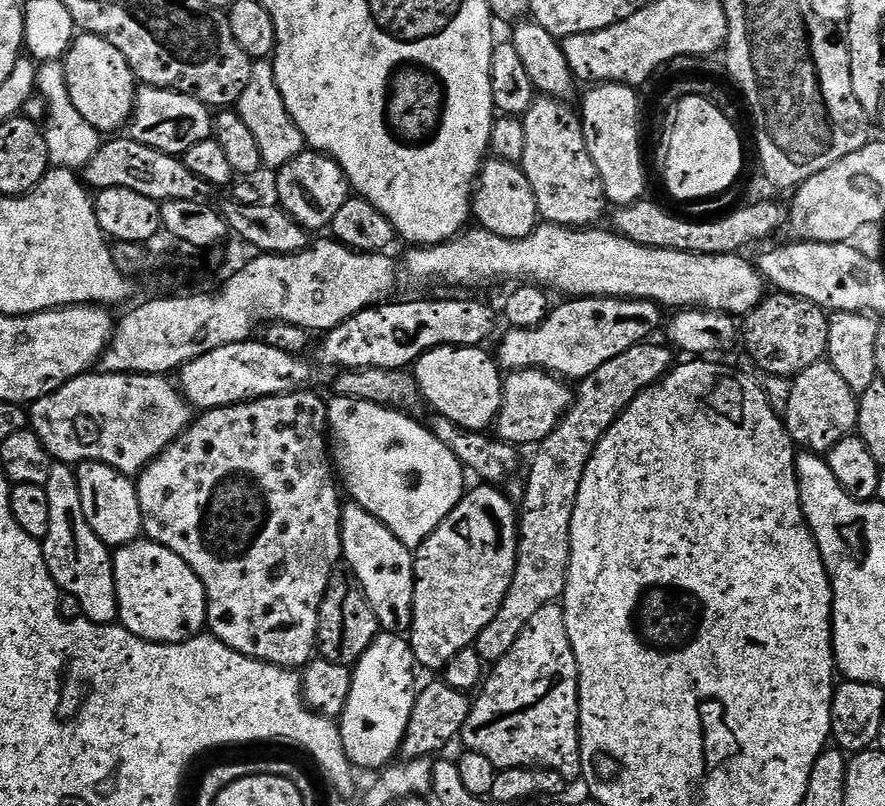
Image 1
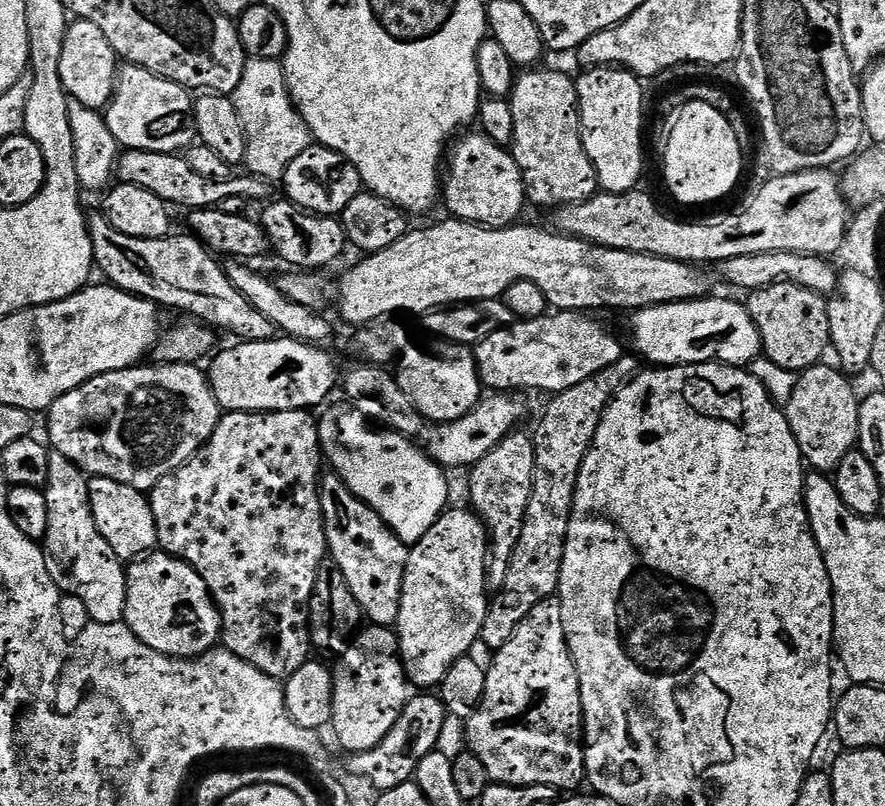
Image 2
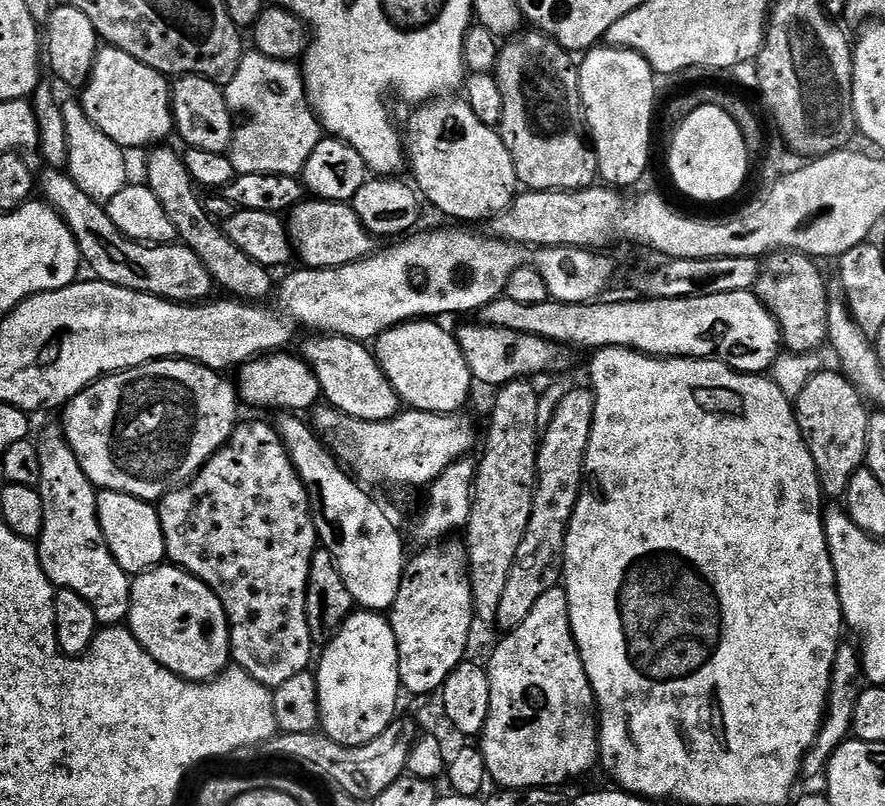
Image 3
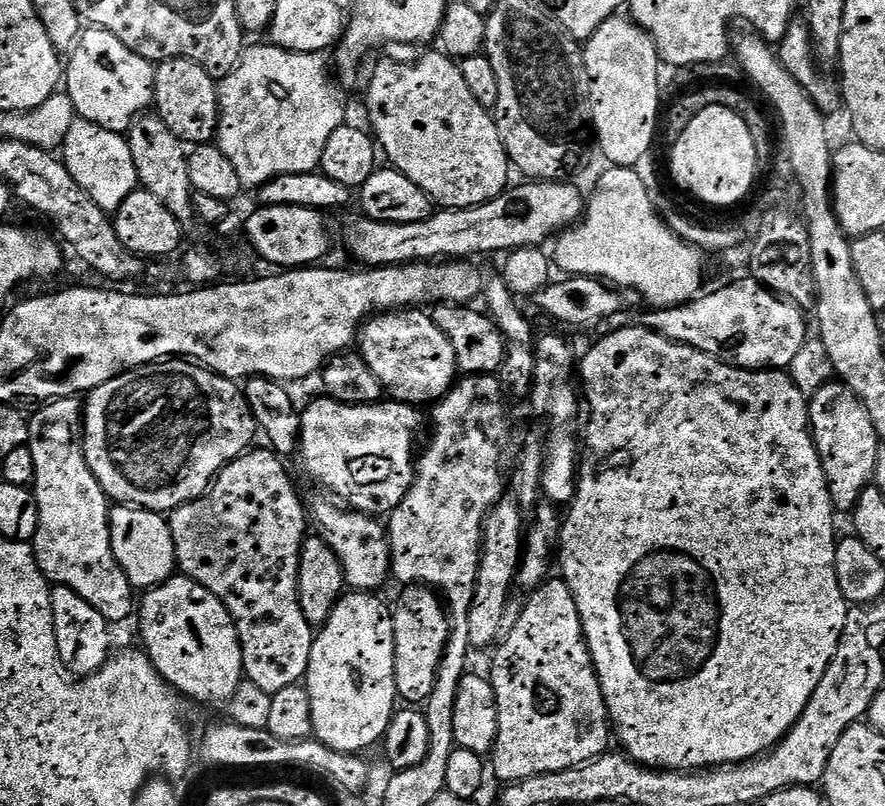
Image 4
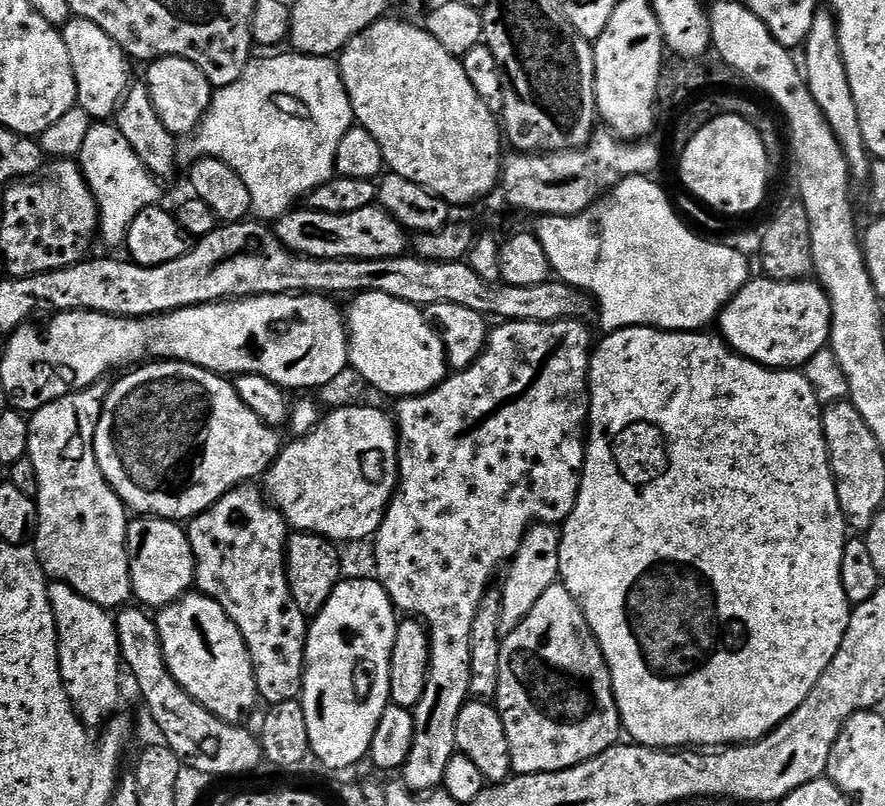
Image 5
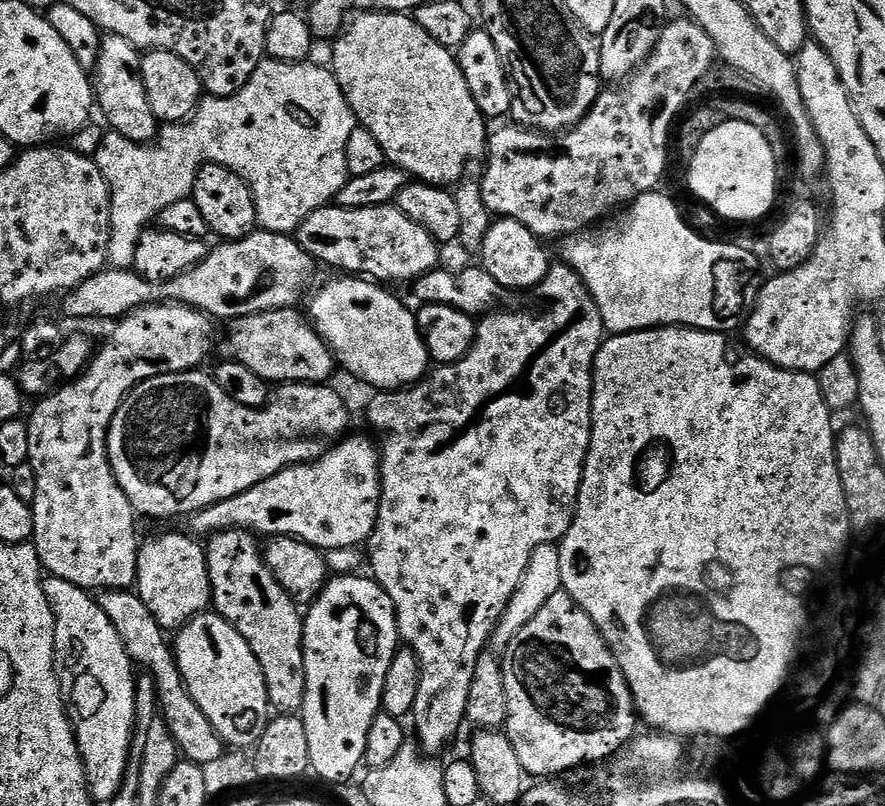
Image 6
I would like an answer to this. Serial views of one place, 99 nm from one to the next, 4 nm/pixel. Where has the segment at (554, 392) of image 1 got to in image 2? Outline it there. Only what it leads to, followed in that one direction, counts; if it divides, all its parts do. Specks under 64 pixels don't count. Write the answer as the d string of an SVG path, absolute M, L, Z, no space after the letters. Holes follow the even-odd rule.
M497 392L485 395L475 404L466 415L457 420L449 420L441 423L432 440L430 455L441 468L453 470L452 468L471 469L477 464L498 442L502 442L509 434L517 431L518 426L524 420L528 412L528 404L523 400L523 395L514 392Z

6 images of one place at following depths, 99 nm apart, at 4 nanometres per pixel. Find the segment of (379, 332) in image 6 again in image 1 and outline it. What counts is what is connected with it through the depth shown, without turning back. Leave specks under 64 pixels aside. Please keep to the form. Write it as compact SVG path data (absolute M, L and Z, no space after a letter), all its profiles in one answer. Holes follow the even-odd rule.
M435 348L416 359L414 375L420 388L423 403L429 404L432 412L450 418L471 432L491 429L502 406L504 376L491 351L478 348Z

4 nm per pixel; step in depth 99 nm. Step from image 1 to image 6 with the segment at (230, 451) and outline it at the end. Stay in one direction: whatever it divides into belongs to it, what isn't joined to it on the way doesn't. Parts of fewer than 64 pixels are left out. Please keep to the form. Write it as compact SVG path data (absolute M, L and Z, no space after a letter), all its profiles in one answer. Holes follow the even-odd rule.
M243 528L213 532L206 540L204 554L212 587L212 604L254 650L266 678L269 705L280 714L296 714L304 707L304 622L296 601L278 586L264 561L262 544Z

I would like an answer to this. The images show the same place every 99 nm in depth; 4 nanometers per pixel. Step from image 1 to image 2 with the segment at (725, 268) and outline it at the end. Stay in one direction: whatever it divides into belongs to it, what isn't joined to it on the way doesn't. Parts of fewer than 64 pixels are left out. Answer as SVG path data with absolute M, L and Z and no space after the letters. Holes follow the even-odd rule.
M447 218L441 224L432 224L428 229L413 227L410 231L405 234L402 238L398 238L398 242L394 242L394 246L386 246L386 250L378 250L377 252L365 255L363 257L364 261L361 264L356 264L344 277L340 280L340 316L348 324L356 324L355 326L363 326L366 324L372 324L376 320L382 320L385 318L396 318L401 314L399 312L420 312L419 314L427 314L437 308L447 308L453 304L471 304L473 300L499 300L503 297L506 290L510 290L510 286L514 286L514 282L519 280L525 280L526 282L534 282L534 286L538 286L538 290L542 290L542 294L546 294L549 305L553 309L559 310L561 312L582 312L587 313L589 310L596 310L592 308L628 308L627 310L639 310L642 308L649 308L655 304L673 304L675 300L699 300L701 298L707 297L708 292L708 276L707 271L701 270L697 265L688 264L684 260L671 260L670 258L662 258L661 256L651 256L645 252L627 252L626 250L614 250L613 248L603 248L597 244L592 244L588 240L579 240L576 236L565 236L562 232L557 232L555 230L549 230L547 227L544 228L531 228L530 225L524 224L525 222L517 223L515 226L509 226L506 228L486 228L483 224L469 224L466 220L457 220L455 218Z

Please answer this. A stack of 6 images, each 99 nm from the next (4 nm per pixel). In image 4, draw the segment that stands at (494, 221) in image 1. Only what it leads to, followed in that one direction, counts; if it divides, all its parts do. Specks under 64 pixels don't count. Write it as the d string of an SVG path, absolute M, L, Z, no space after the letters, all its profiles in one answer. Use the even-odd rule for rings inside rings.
M443 51L428 52L421 60L416 60L413 64L395 64L392 60L382 61L373 70L372 77L368 80L368 89L364 92L364 108L368 111L368 120L372 123L370 132L378 145L379 151L383 155L384 152L388 155L387 163L391 167L398 169L402 174L406 174L406 178L410 178L410 182L414 182L414 186L422 189L429 200L435 202L441 209L473 208L503 196L509 187L508 172L510 173L510 161L506 150L502 146L502 138L498 134L498 126L493 113L489 109L482 107L478 102L478 98L474 98L474 94L470 94L470 89L466 86L466 78L462 78L462 70L459 63Z

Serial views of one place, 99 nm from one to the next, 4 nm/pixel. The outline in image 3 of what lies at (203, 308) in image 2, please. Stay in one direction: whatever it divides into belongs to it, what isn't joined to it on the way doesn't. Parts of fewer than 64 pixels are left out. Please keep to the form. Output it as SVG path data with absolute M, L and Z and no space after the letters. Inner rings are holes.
M49 167L47 171L39 173L39 191L44 191L43 199L63 218L66 226L70 226L70 234L74 234L74 242L78 242L81 261L92 267L91 275L95 279L126 290L160 296L175 304L199 304L213 295L212 278L194 250L179 242L139 244L126 238L118 226L110 222L107 207L101 201L90 198L90 194L86 194L86 190L82 190L67 171L54 167Z

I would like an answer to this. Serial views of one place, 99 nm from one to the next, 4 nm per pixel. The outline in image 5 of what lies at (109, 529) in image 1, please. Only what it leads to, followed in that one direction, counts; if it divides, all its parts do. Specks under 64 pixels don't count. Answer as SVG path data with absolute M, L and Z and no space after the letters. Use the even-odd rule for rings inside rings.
M133 519L128 525L128 561L133 597L145 609L165 608L167 604L189 595L195 585L196 563L188 533L175 520Z

